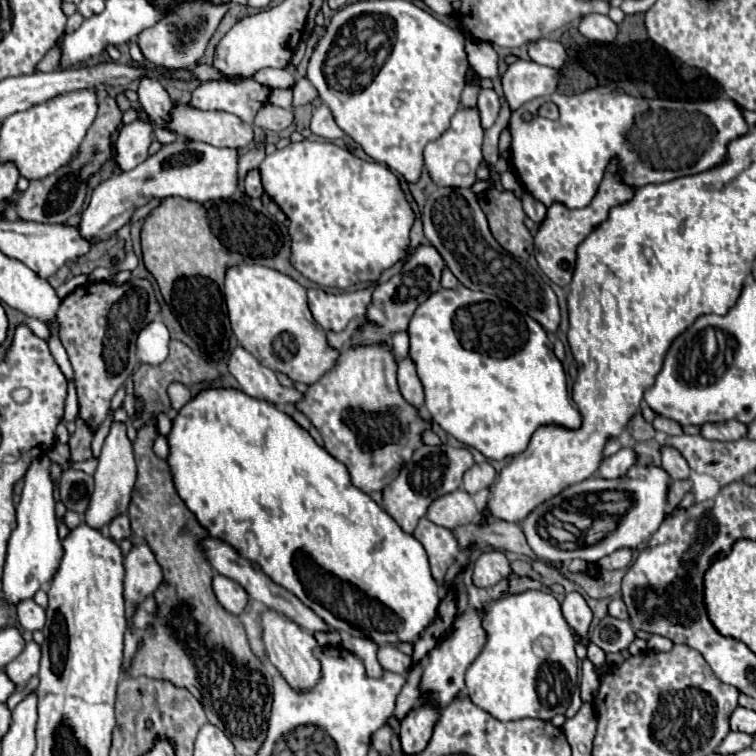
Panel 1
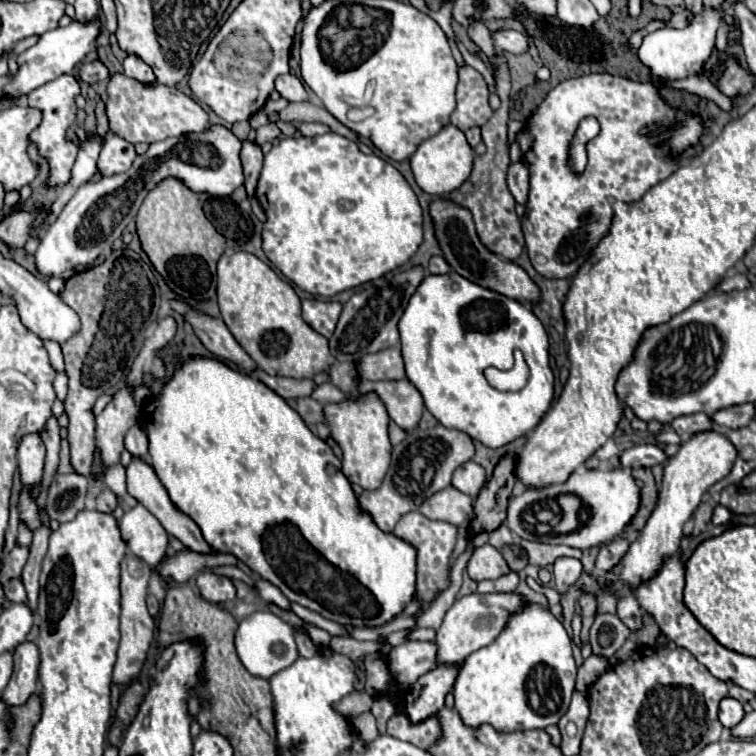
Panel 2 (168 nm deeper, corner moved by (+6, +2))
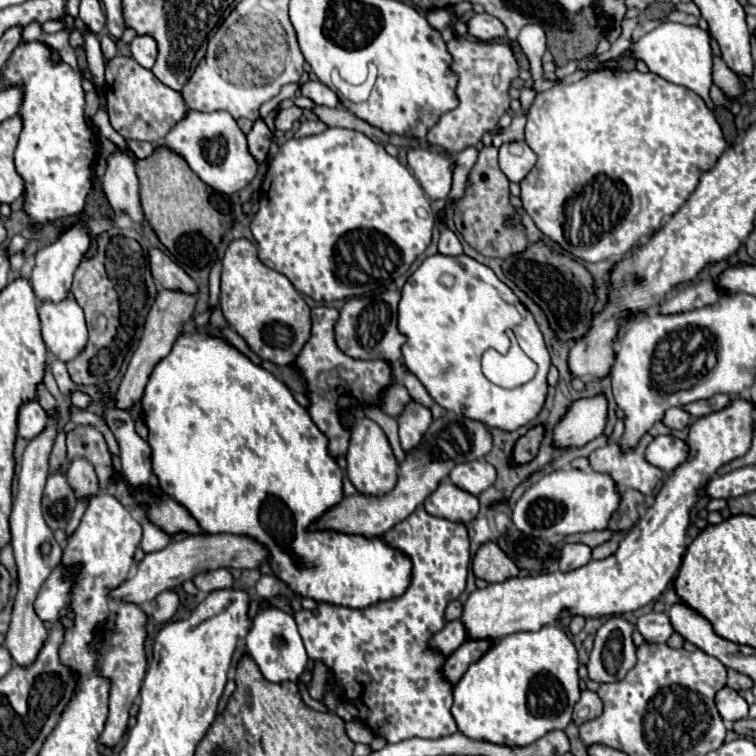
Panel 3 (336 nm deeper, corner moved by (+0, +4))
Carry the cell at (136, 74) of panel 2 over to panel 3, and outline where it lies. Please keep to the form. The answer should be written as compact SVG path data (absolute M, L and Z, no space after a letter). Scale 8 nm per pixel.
M135 36L129 46L131 46L133 58L135 58L143 68L151 68L151 66L155 64L157 44L155 44L155 40L151 40L151 36Z

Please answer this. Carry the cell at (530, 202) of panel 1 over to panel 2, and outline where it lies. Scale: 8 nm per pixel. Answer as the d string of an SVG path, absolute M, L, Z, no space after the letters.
M521 162L509 166L507 184L509 184L509 190L511 190L513 198L515 198L515 202L525 206L527 196L529 196L529 170Z

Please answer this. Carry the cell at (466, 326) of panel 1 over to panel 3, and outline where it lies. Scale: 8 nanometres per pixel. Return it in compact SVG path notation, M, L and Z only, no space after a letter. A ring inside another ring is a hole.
M437 252L433 256L427 256L421 262L421 266L407 278L407 282L401 290L399 332L407 338L405 344L401 346L405 366L419 378L419 382L427 388L427 392L433 396L433 400L439 406L443 406L455 414L463 414L467 418L479 420L479 422L487 424L489 428L501 428L501 430L509 430L509 432L517 430L519 426L525 426L543 408L543 402L547 396L547 372L551 366L551 358L545 348L543 336L541 336L531 312L517 300L517 296L485 264L473 260L465 254L445 256L445 254ZM505 330L525 332L525 352L537 364L535 378L529 380L527 384L511 388L511 390L491 384L485 378L485 374L481 372L481 354L487 348L507 352L509 338L505 336Z

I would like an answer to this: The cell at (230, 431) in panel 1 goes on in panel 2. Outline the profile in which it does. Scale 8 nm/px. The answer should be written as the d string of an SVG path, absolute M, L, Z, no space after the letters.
M189 358L171 378L171 382L165 384L159 398L151 398L141 408L141 422L147 428L149 434L149 464L153 466L157 478L165 486L171 502L185 512L189 518L195 520L195 524L201 528L203 538L215 548L225 554L237 556L241 562L245 562L253 572L257 572L261 578L275 584L291 602L297 602L317 614L321 614L327 620L333 620L343 626L369 626L377 628L387 622L391 622L395 616L403 612L403 608L415 598L417 592L417 550L409 546L409 542L397 538L395 534L383 532L369 512L365 512L357 496L349 484L349 480L341 474L339 466L341 460L333 454L327 442L319 440L301 420L301 416L273 390L269 390L261 380L251 378L249 374L241 374L235 368L225 366L223 362L209 360L209 358Z

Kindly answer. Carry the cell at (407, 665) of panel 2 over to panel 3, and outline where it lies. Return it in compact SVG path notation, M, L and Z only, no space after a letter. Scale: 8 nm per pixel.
M451 620L445 624L445 628L441 632L437 632L429 646L433 650L439 650L443 652L445 656L449 656L451 652L455 652L463 642L467 640L467 630L463 628L463 622L461 620Z

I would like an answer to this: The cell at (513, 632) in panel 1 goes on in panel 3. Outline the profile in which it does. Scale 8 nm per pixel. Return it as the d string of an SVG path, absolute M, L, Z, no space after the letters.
M557 626L505 636L471 664L455 684L451 706L455 724L471 740L505 746L525 746L551 730L565 730L581 694L577 668L577 650Z

